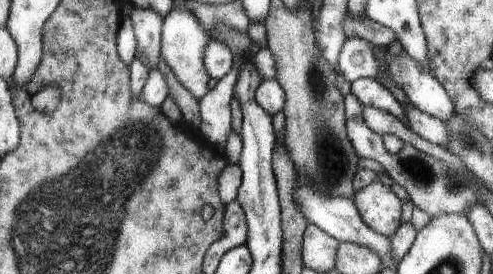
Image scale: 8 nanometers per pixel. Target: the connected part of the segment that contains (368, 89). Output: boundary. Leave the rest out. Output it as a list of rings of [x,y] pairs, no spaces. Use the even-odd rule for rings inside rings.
[[[362,77],[351,83],[351,93],[363,105],[373,106],[393,114],[405,127],[409,127],[409,118],[393,94],[375,78]]]

